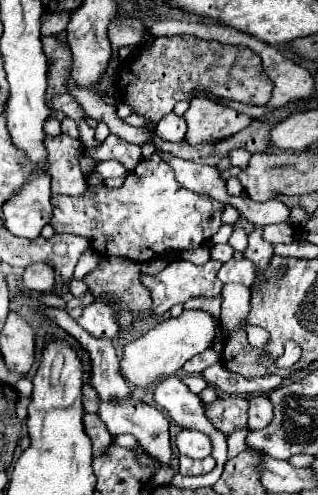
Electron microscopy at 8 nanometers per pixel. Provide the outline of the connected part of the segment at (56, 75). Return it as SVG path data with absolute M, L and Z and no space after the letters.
M42 37L42 45L44 45L44 53L54 59L54 65L50 69L50 75L48 75L48 105L52 101L54 95L60 95L60 93L66 93L66 87L64 87L64 81L72 69L72 53L70 53L70 47L64 45L64 43L58 43L56 37Z

